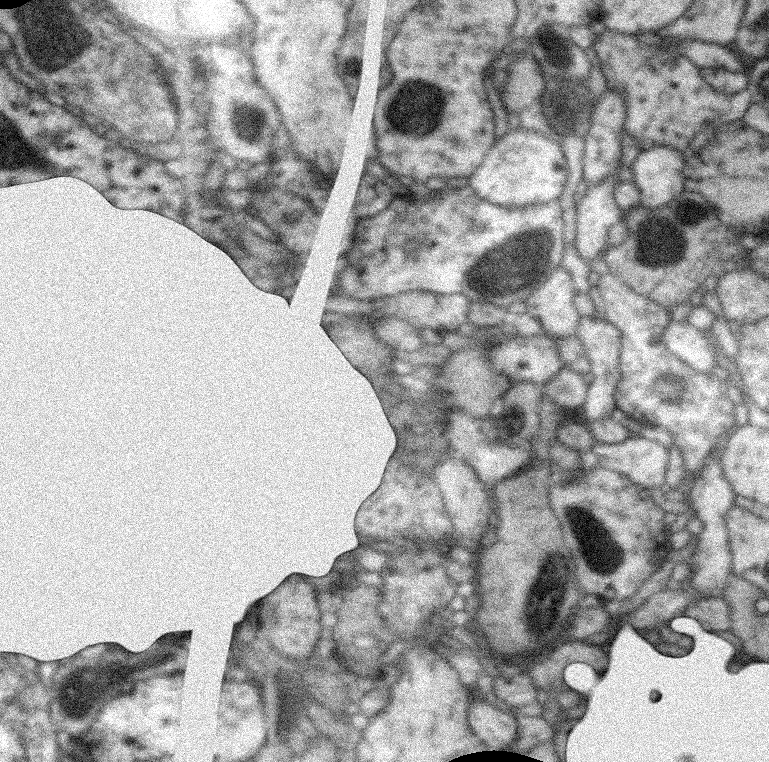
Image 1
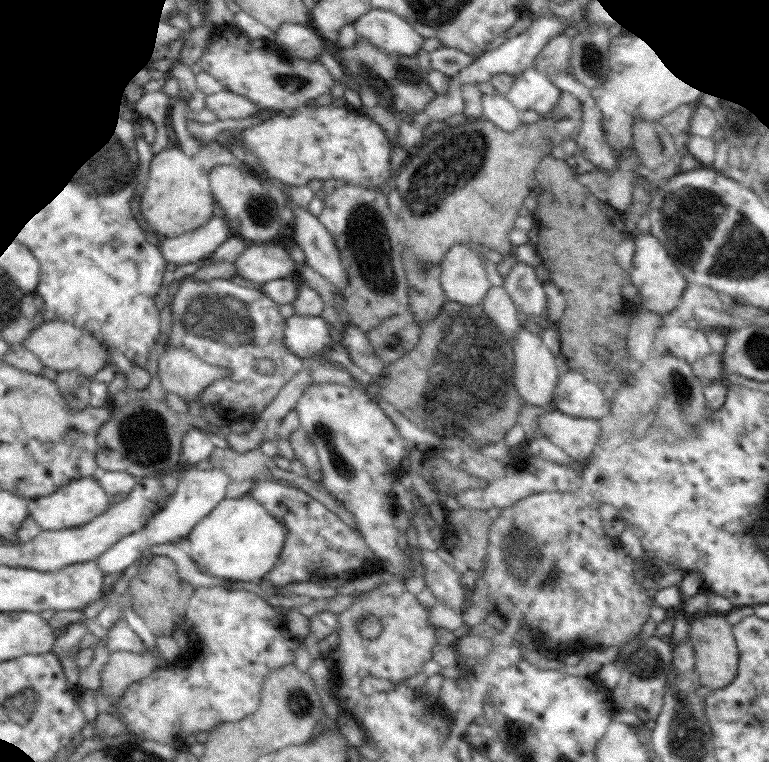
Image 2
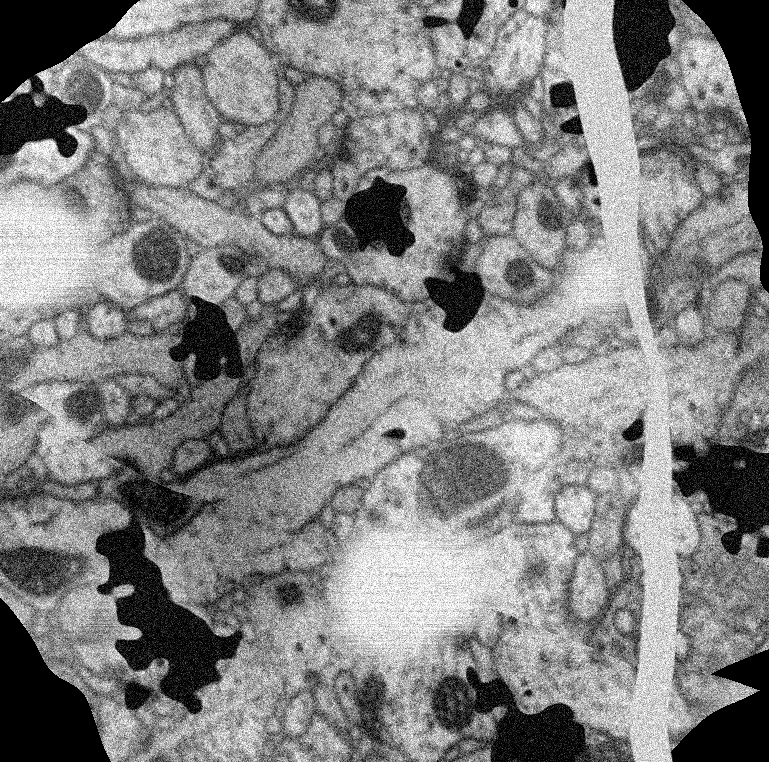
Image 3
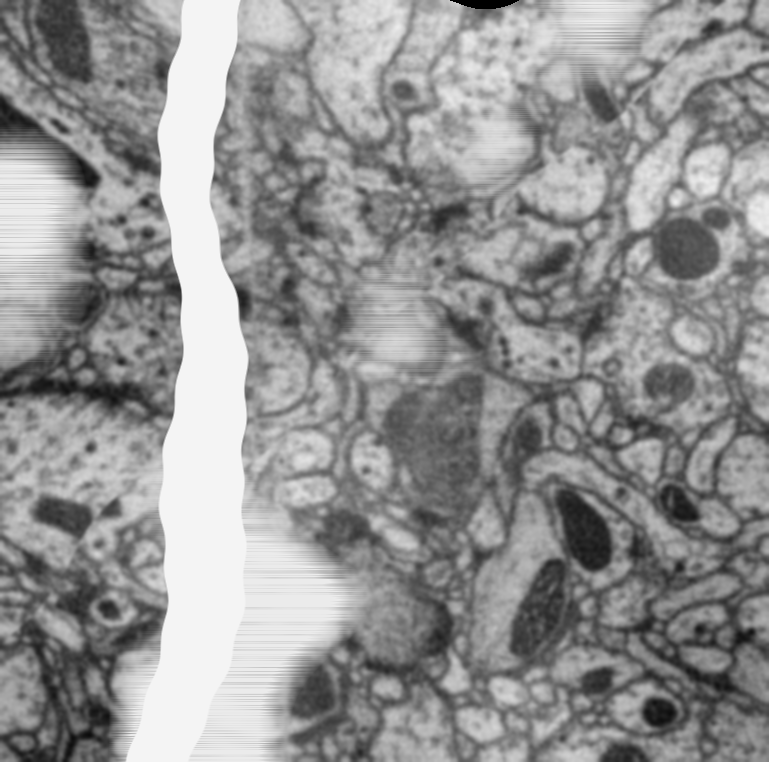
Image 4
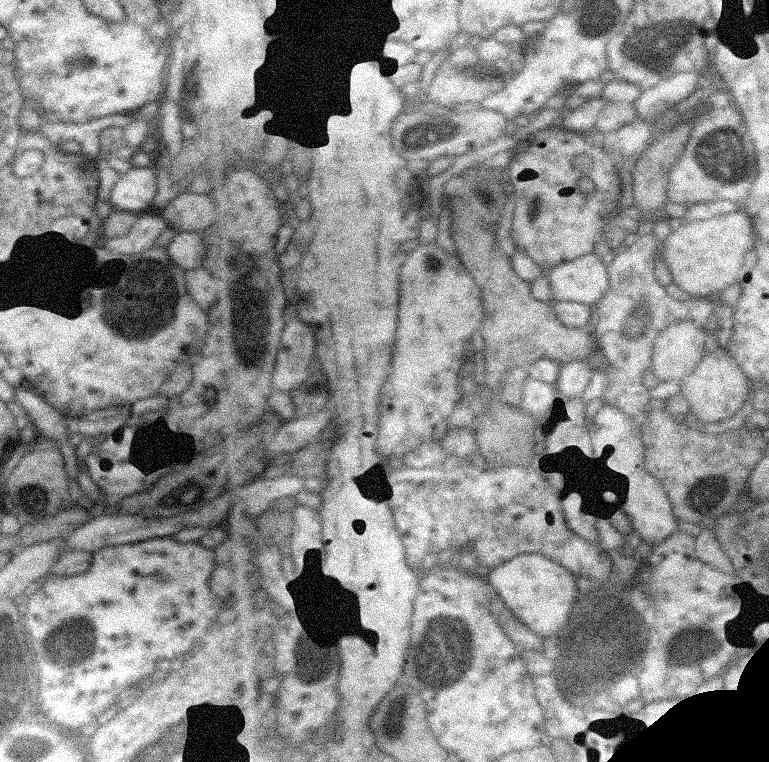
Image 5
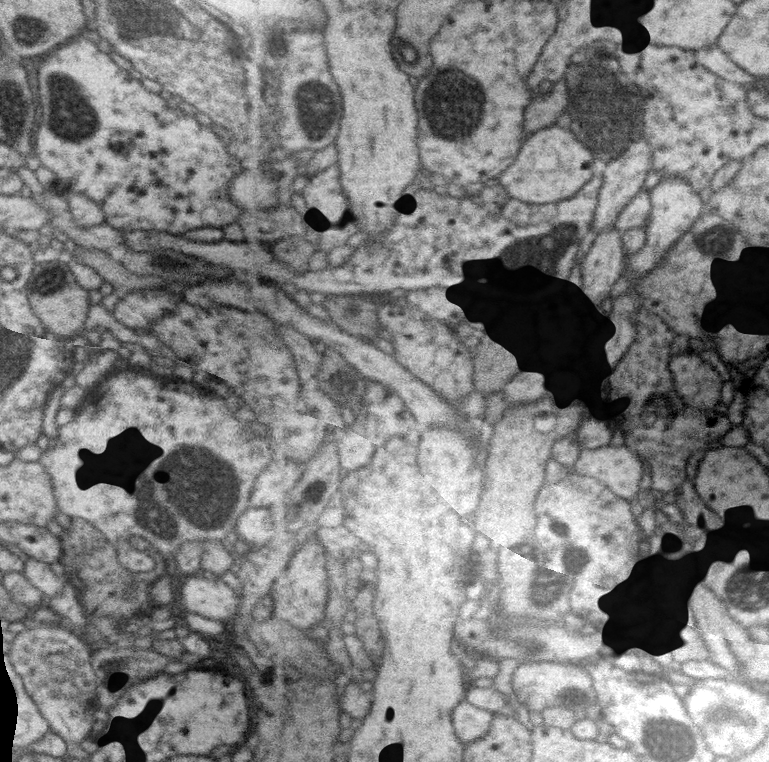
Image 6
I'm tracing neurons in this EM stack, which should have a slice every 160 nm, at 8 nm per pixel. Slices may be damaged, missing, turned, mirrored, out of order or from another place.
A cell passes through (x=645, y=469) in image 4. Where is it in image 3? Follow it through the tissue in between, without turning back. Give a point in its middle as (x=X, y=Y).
(x=302, y=208)

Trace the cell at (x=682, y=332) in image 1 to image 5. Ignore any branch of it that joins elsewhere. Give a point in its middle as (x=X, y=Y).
(x=680, y=348)

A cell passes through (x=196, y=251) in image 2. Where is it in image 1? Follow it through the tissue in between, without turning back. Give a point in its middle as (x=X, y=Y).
(x=711, y=569)

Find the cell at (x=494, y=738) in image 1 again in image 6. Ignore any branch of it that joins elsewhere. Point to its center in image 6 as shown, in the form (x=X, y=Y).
(x=472, y=723)

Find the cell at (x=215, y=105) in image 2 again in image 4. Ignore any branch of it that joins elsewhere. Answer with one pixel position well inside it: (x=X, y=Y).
(x=723, y=585)

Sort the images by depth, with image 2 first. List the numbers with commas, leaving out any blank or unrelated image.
2, 4, 1, 6, 5, 3

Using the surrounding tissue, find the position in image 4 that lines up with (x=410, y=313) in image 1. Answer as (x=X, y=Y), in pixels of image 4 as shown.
(x=444, y=301)

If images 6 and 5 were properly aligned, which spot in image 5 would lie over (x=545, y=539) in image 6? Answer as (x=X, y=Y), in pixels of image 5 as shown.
(x=516, y=213)

